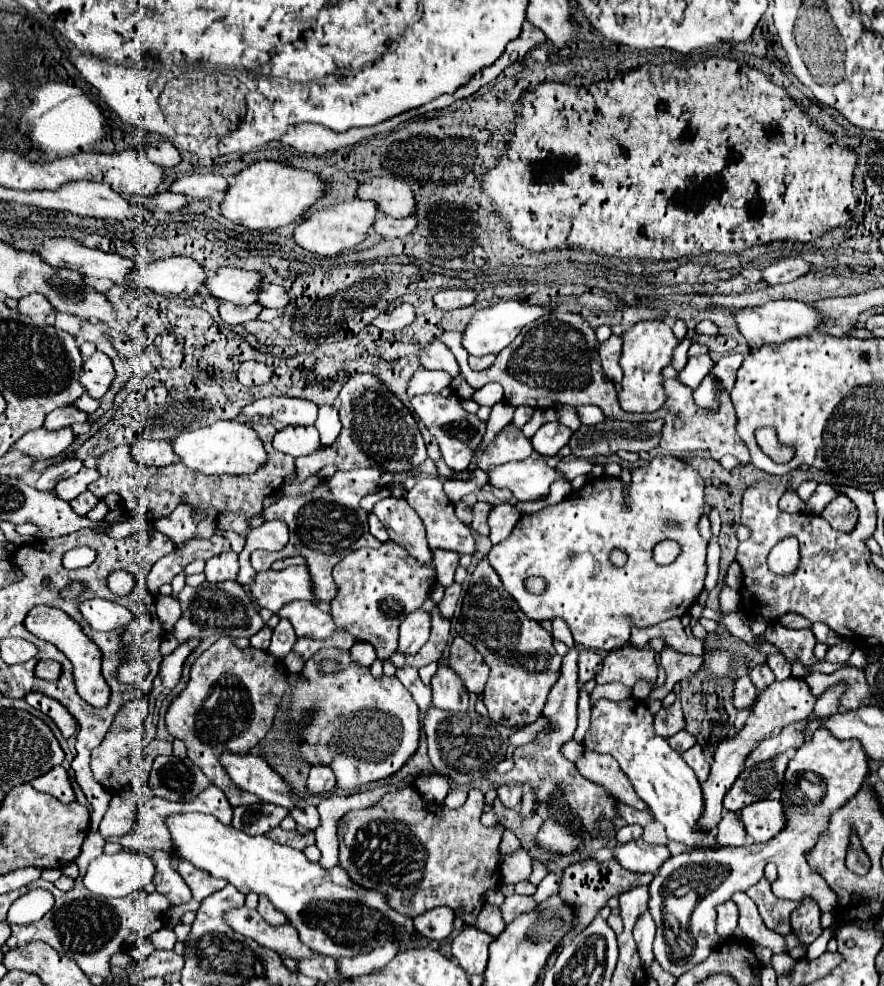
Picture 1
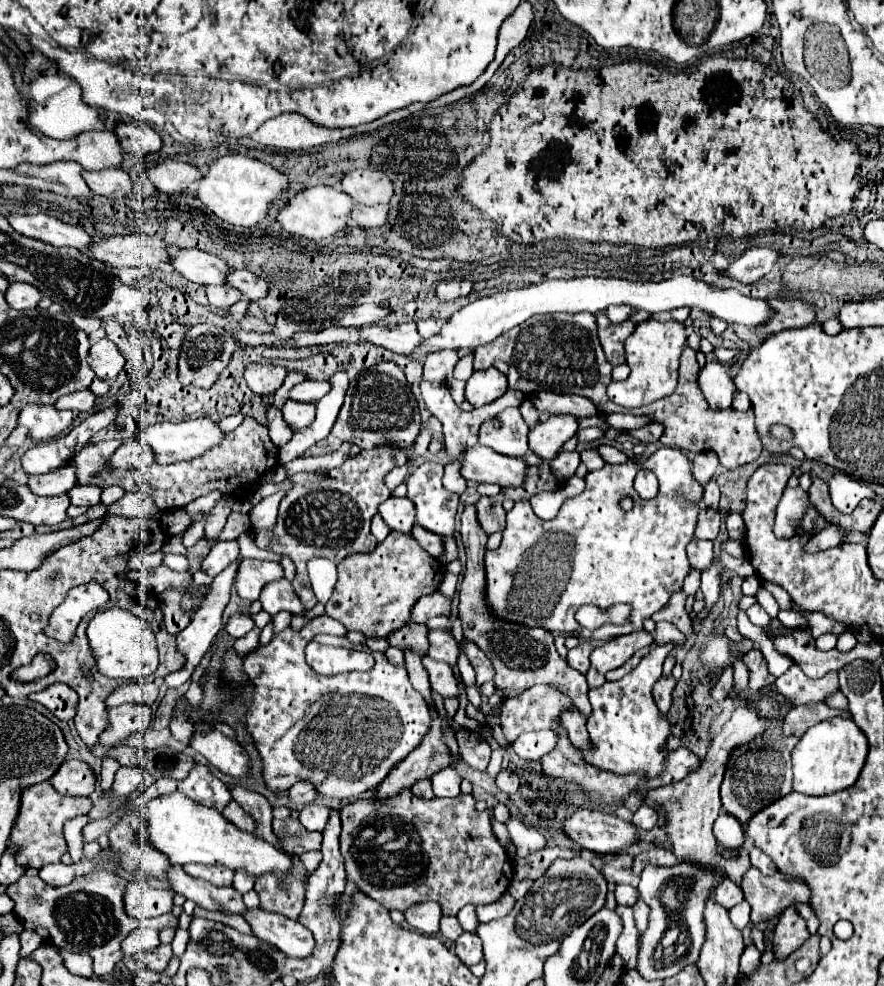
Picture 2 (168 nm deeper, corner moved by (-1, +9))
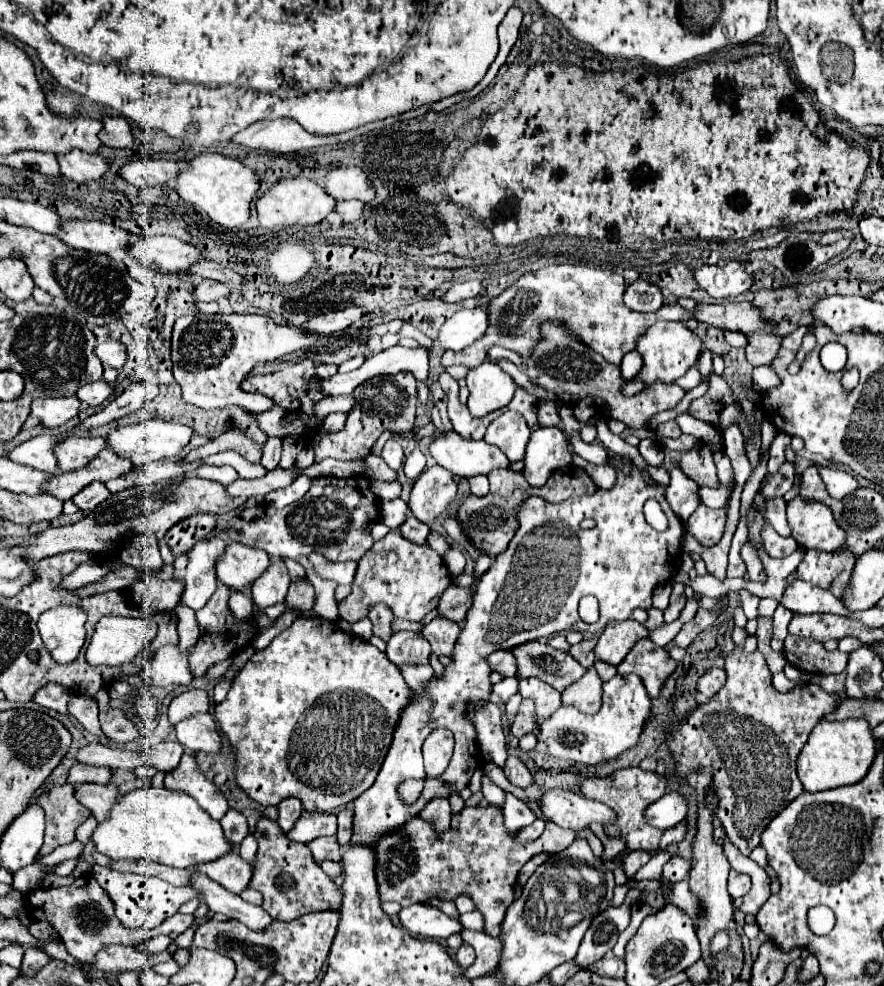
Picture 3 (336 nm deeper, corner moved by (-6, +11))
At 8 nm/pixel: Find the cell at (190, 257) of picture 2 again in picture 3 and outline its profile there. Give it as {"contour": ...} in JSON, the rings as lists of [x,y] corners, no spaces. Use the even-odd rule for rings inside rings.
{"contour":[[[174,236],[140,238],[132,242],[128,252],[138,260],[148,260],[150,254],[152,262],[164,272],[186,272],[190,266],[202,260],[202,252],[196,246],[186,244]]]}

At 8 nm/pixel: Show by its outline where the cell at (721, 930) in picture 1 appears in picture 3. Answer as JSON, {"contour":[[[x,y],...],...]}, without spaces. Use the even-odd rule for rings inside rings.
{"contour":[[[730,870],[728,876],[728,892],[732,898],[742,898],[750,890],[750,878],[736,870]]]}

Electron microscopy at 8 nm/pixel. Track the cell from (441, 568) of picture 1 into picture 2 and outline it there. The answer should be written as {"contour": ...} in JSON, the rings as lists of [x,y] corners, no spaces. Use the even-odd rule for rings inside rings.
{"contour":[[[419,524],[413,526],[411,536],[413,536],[413,538],[419,542],[419,546],[421,546],[423,550],[427,550],[431,556],[435,556],[435,558],[441,556],[441,552],[443,552],[443,538],[441,538],[441,536],[435,536],[435,534],[427,532],[427,530],[421,528]]]}

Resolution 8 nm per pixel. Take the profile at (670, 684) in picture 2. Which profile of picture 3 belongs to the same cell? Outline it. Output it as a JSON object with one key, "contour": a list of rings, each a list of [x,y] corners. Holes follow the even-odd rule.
{"contour":[[[640,640],[620,662],[620,674],[638,674],[650,694],[650,698],[658,698],[666,678],[672,676],[676,670],[676,662],[666,654],[664,648],[656,646],[652,640]]]}

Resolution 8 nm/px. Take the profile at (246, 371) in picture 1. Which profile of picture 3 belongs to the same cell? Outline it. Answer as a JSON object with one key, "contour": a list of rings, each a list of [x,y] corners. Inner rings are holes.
{"contour":[[[304,358],[284,370],[258,374],[242,382],[242,390],[260,392],[290,412],[306,412],[312,416],[314,402],[322,400],[320,382],[314,380],[314,364]]]}

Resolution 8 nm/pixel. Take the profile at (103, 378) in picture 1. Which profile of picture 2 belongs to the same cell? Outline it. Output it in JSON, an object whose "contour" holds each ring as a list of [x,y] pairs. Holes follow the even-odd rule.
{"contour":[[[103,338],[103,340],[99,340],[97,344],[91,346],[89,364],[95,370],[97,378],[113,382],[117,378],[117,374],[123,370],[125,358],[119,354],[117,346],[111,340]]]}

